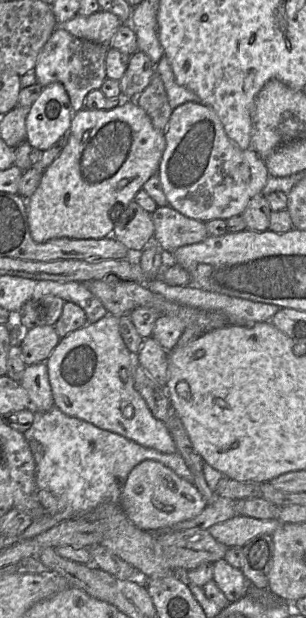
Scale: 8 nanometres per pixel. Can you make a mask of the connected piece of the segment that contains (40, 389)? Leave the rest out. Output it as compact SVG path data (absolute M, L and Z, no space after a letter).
M46 362L27 366L20 383L27 391L31 408L35 412L47 412L54 407Z

